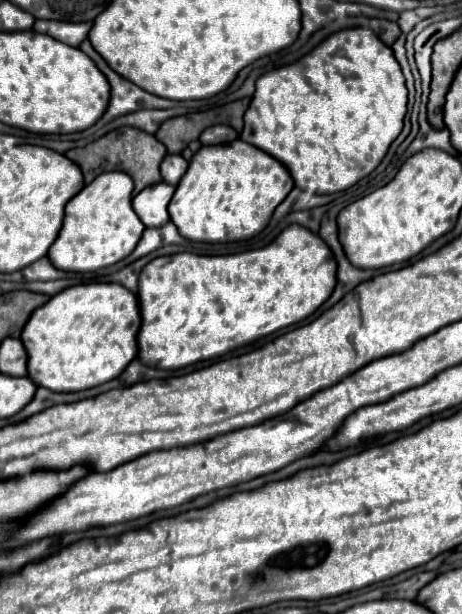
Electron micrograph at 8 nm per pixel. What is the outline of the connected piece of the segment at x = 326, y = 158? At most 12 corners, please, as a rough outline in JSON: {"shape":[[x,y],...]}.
{"shape":[[369,27],[257,79],[241,139],[325,195],[381,163],[405,77]]}

